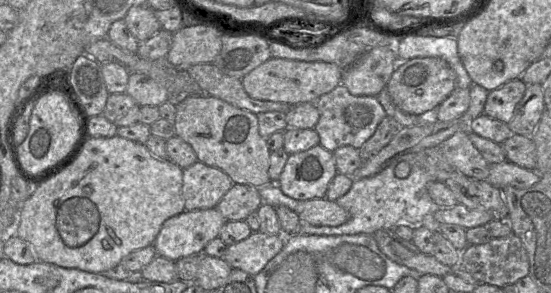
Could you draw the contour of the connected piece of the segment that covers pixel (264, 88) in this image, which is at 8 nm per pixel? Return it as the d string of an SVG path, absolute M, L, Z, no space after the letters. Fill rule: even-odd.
M271 57L246 74L241 82L246 93L254 99L294 106L301 103L315 103L322 95L341 84L342 78L343 70L333 63Z

